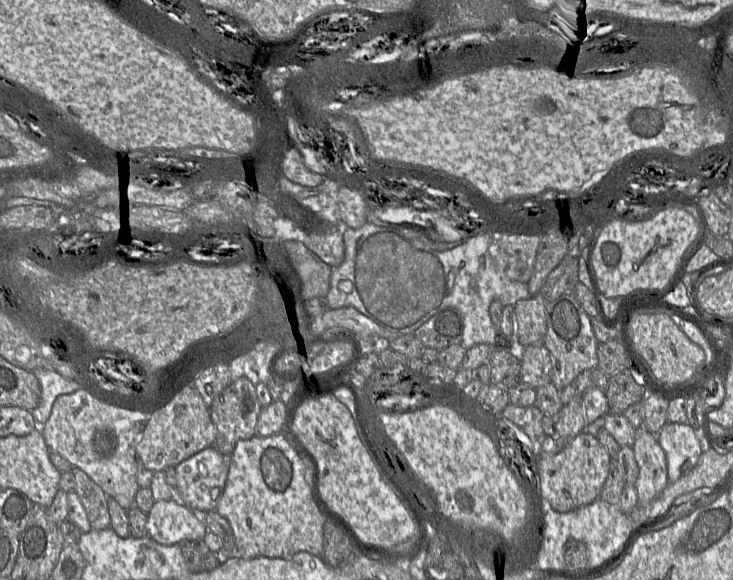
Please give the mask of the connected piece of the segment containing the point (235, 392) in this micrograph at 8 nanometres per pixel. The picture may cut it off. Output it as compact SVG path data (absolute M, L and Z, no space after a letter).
M241 377L230 384L210 406L210 415L216 427L214 447L229 458L239 440L249 440L256 435L256 424L262 406L257 398L255 385L246 377Z

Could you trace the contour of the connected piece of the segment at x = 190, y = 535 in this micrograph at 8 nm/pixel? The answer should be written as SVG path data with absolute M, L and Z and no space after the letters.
M173 499L156 501L147 514L147 535L157 543L166 546L203 540L208 529L191 510L197 509L188 509L179 505Z

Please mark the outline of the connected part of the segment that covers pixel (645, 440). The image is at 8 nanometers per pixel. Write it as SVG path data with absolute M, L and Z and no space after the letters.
M642 426L636 428L632 449L638 465L638 478L634 484L638 504L647 505L668 485L666 456L656 434Z

